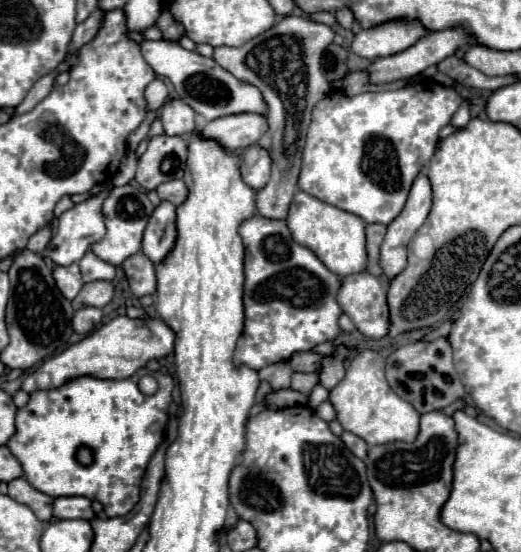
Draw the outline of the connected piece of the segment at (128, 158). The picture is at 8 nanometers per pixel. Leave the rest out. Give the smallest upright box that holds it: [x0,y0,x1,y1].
[113,151,137,185]

